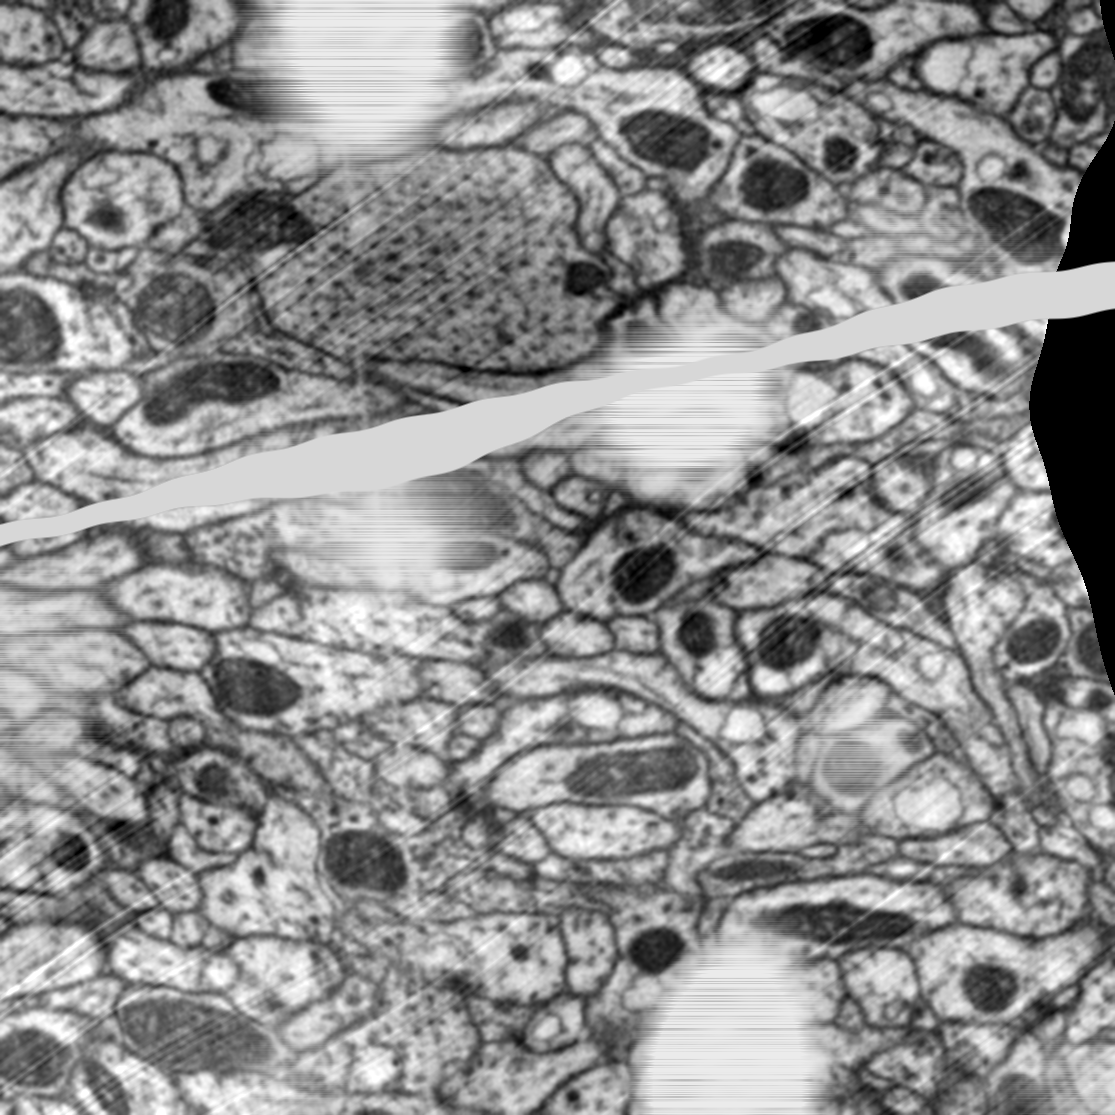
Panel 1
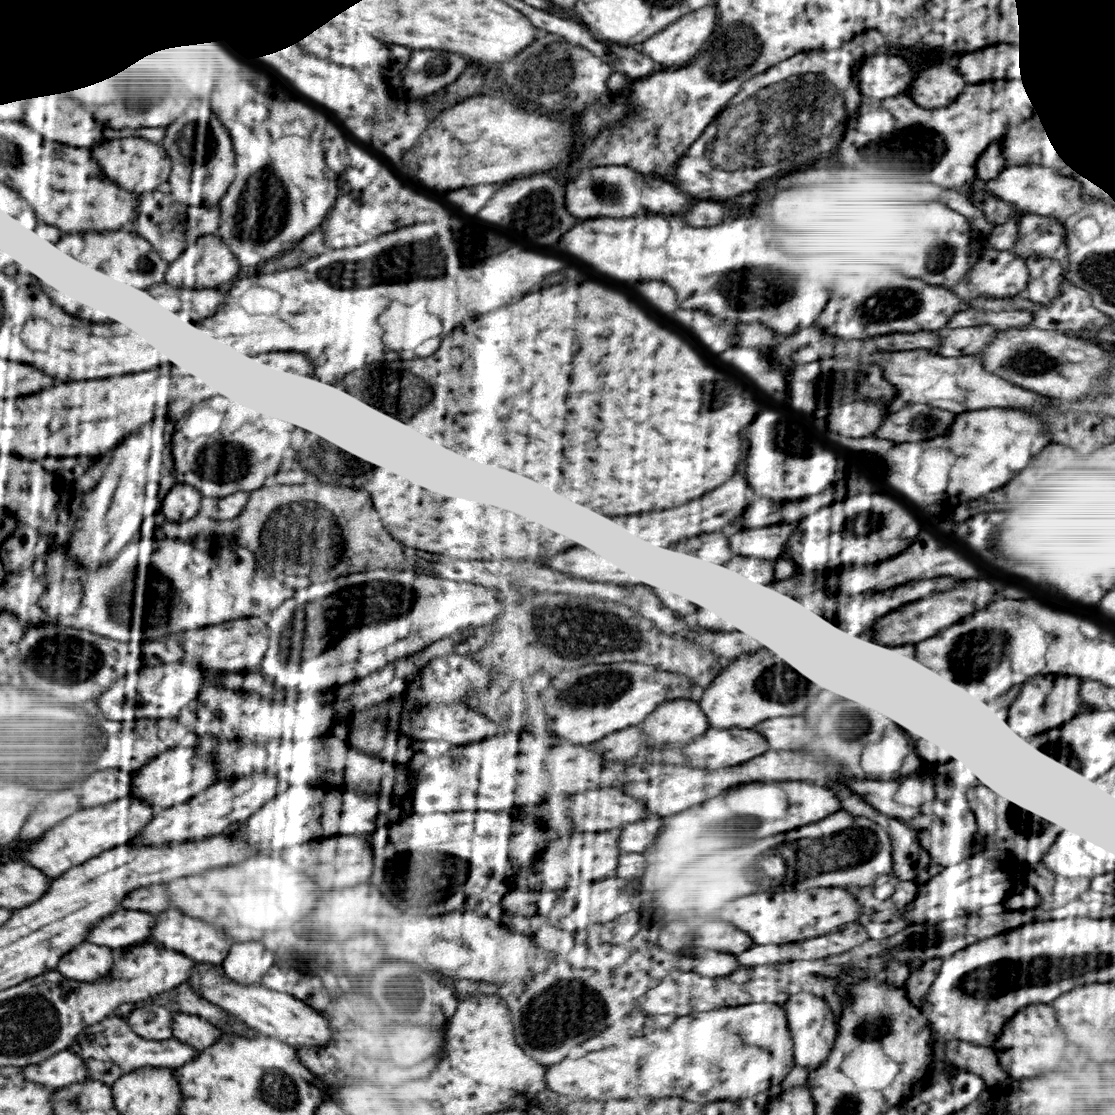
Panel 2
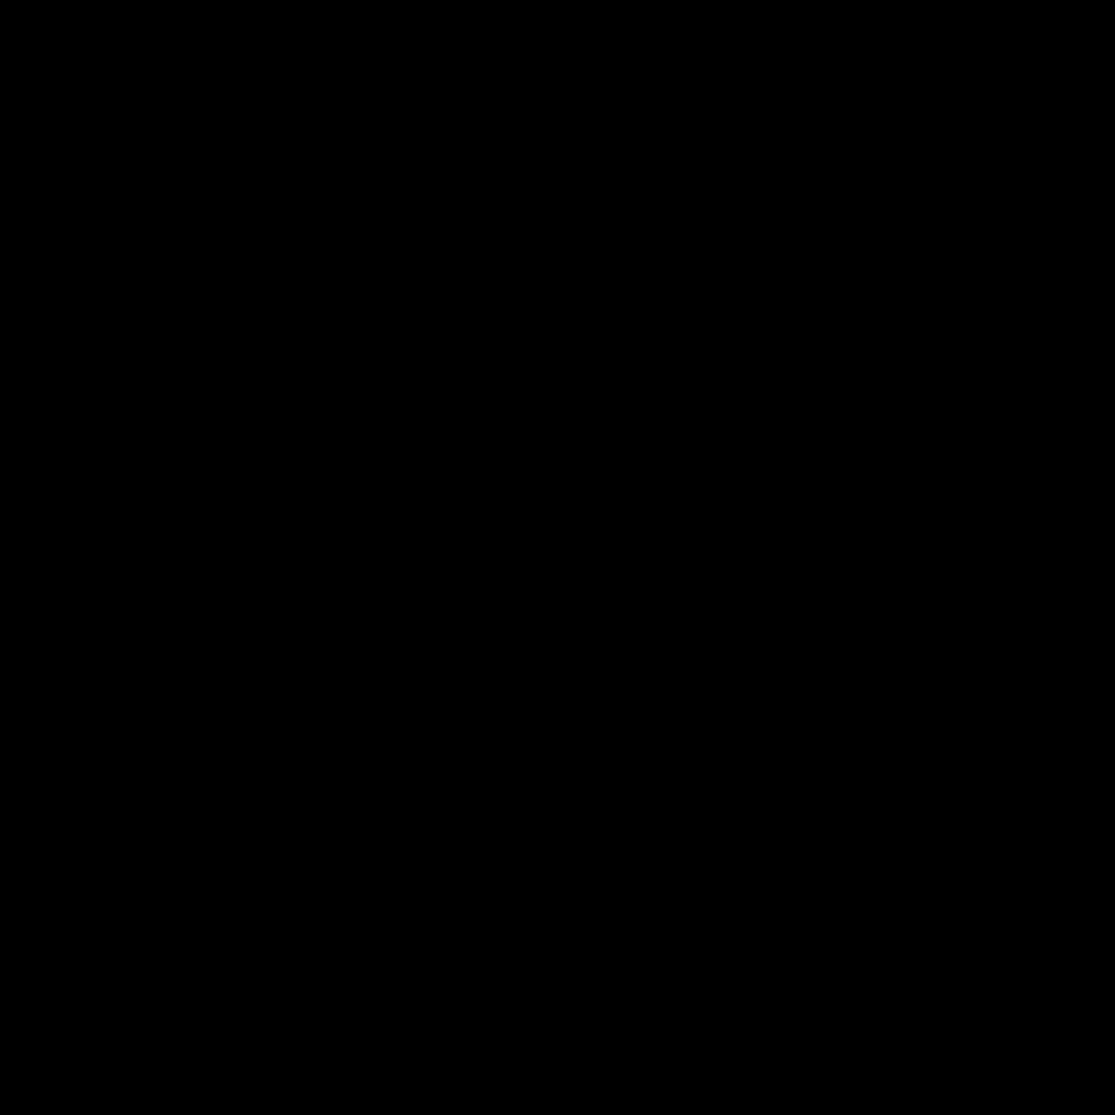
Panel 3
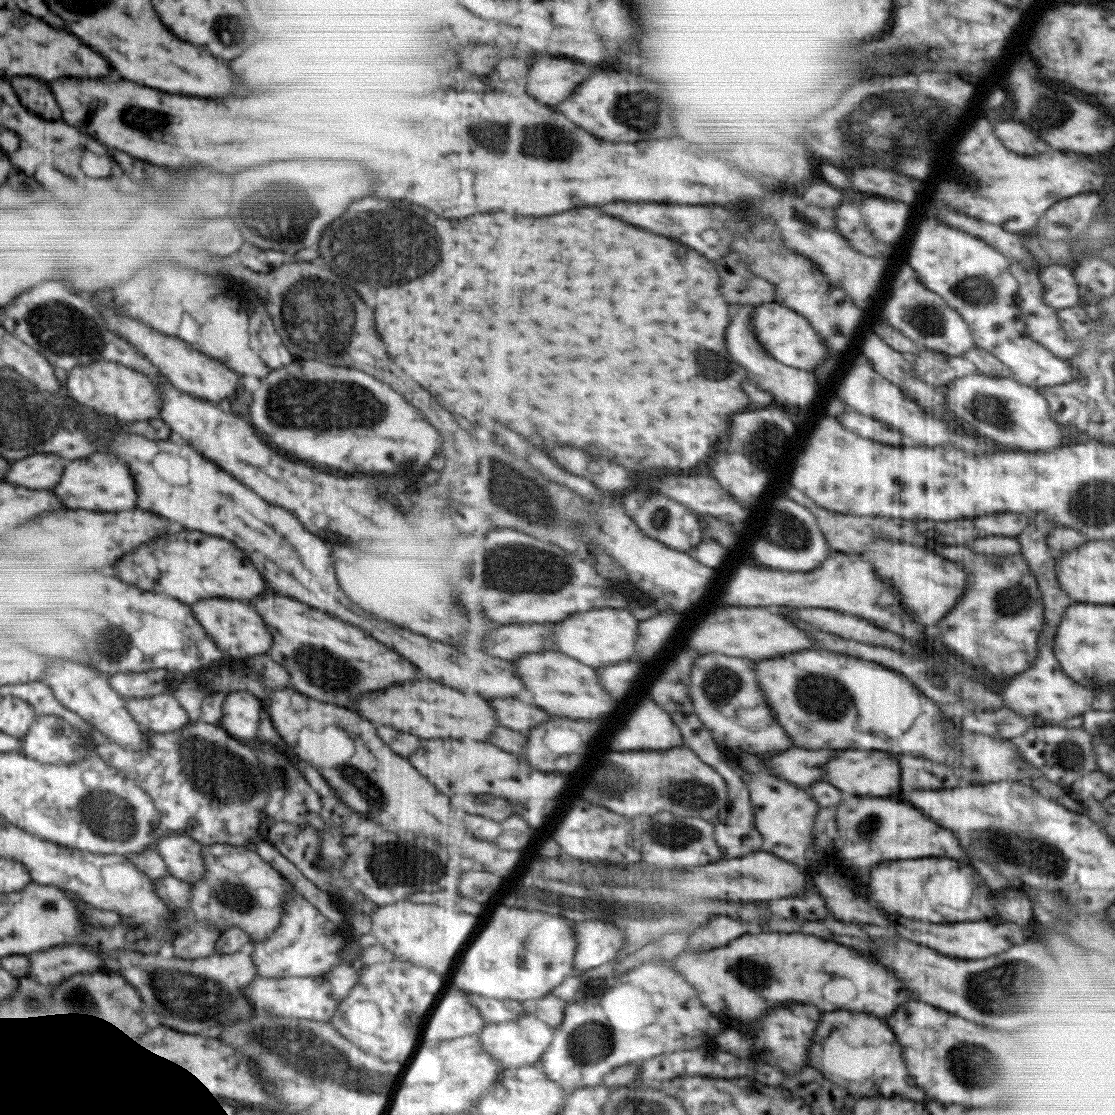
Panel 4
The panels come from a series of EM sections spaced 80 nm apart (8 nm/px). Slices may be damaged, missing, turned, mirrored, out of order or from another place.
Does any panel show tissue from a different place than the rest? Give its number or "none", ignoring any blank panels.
none

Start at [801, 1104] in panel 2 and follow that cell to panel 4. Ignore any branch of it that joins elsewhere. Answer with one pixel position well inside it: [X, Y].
[523, 1043]

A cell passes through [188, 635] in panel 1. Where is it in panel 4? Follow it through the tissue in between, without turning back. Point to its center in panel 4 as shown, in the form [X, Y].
[233, 626]

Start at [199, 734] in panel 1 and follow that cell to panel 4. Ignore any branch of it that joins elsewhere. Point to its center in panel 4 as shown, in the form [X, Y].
[240, 714]

